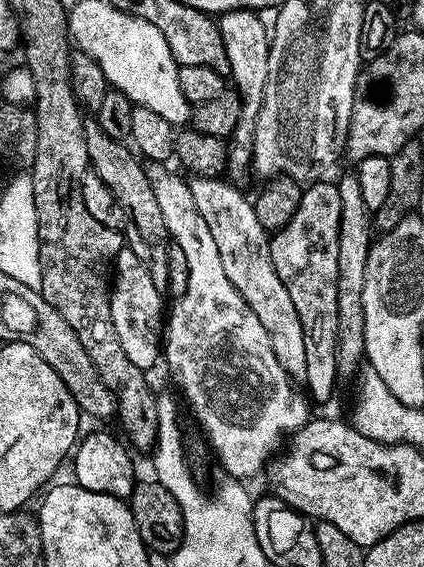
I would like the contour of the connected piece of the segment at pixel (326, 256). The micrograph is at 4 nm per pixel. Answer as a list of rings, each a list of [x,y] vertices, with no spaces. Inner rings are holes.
[[[318,180],[306,185],[301,192],[299,209],[295,216],[282,230],[270,237],[269,251],[271,264],[275,264],[275,272],[279,272],[279,280],[283,280],[283,288],[291,295],[291,304],[295,304],[295,312],[299,312],[299,320],[303,324],[303,345],[307,348],[307,376],[304,385],[309,385],[307,394],[314,403],[325,402],[333,394],[339,383],[337,373],[337,281],[339,280],[339,188],[329,180]]]

